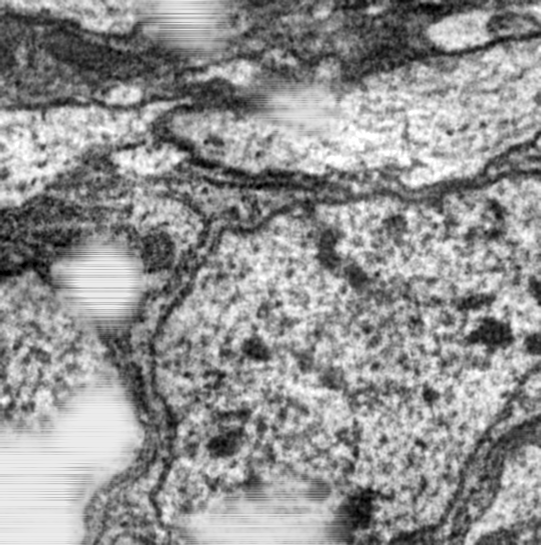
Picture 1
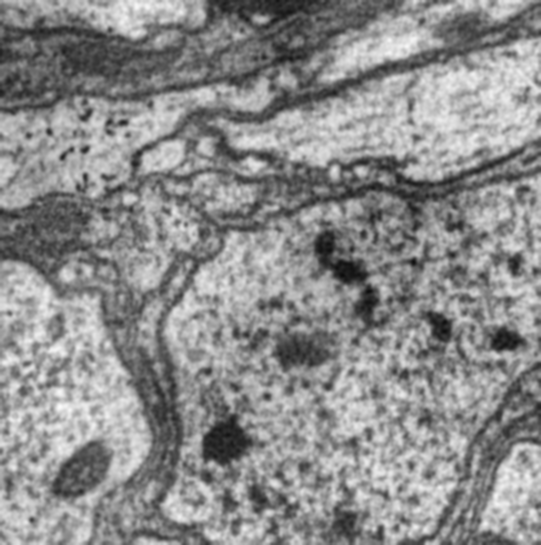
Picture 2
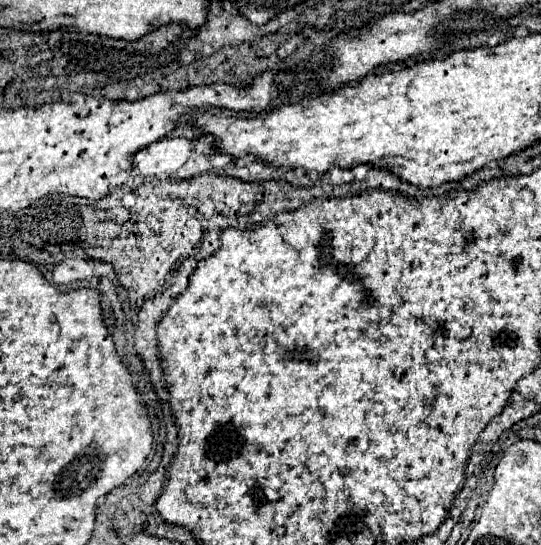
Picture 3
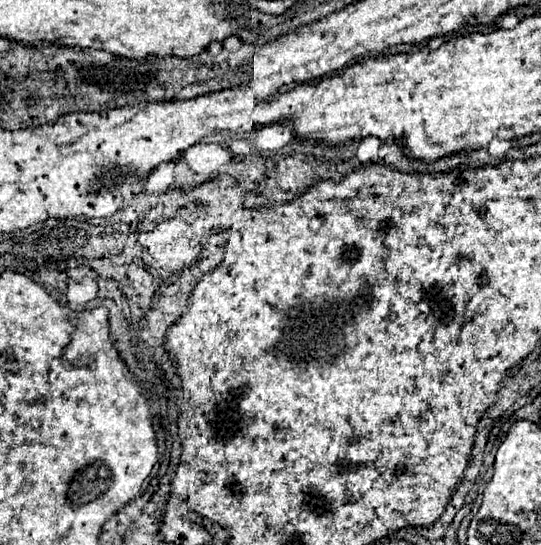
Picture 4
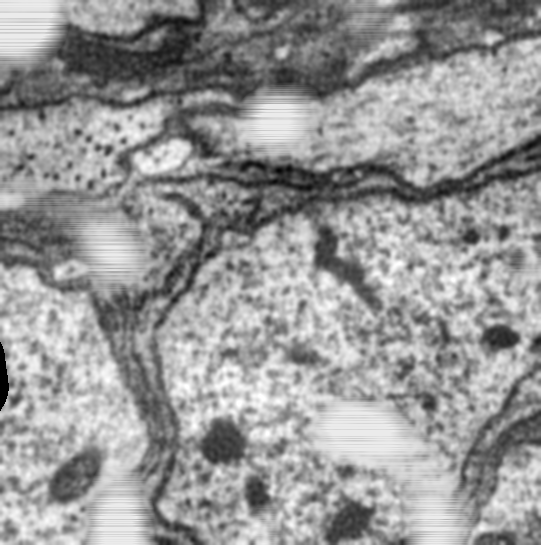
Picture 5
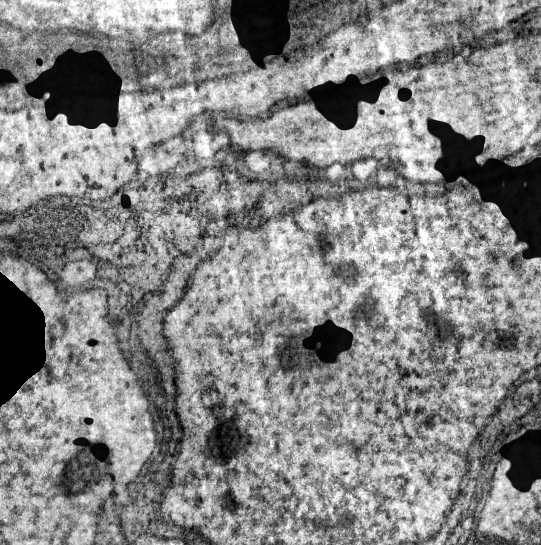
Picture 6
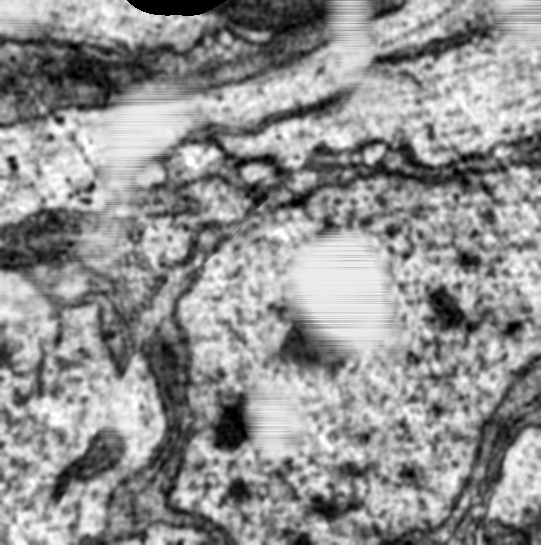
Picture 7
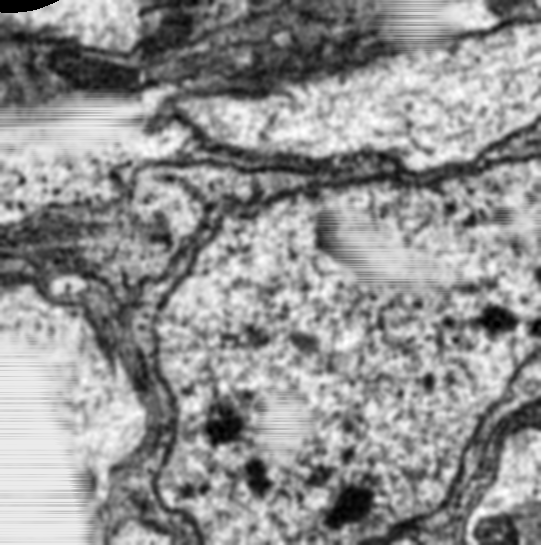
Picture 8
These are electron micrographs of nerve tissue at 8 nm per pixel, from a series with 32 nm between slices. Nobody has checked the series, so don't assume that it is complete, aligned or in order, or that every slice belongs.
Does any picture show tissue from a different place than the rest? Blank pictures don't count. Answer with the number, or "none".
none

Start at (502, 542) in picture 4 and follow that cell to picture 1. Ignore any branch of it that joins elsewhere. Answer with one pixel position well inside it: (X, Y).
(533, 539)

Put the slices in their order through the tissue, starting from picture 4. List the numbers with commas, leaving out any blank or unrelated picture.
4, 7, 6, 2, 3, 5, 8, 1

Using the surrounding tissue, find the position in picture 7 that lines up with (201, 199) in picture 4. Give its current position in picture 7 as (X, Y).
(194, 195)

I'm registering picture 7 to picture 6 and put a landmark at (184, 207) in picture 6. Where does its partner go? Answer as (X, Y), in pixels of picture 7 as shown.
(175, 220)

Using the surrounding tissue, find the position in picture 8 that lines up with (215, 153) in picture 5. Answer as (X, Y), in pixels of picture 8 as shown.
(216, 137)

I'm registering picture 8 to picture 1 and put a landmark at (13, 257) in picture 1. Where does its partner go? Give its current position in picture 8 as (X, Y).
(12, 273)

